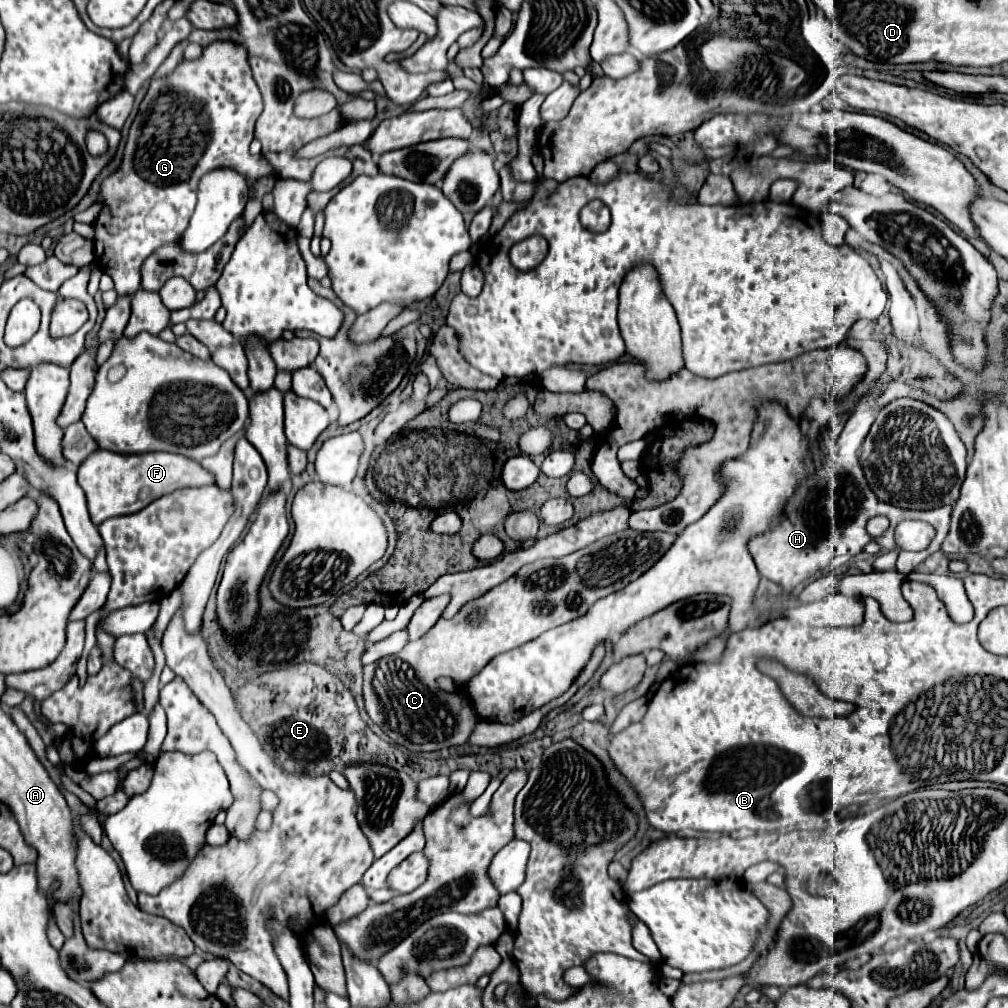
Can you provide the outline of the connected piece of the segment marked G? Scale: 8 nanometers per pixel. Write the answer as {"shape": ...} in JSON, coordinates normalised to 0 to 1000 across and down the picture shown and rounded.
{"shape":[[[211,41],[207,43],[199,57],[195,59],[182,59],[170,74],[162,76],[162,78],[150,78],[150,84],[148,84],[148,90],[144,94],[144,98],[140,100],[140,106],[138,106],[138,112],[136,116],[132,118],[130,122],[130,128],[128,128],[128,134],[126,134],[126,142],[124,142],[124,150],[122,150],[122,160],[118,164],[118,168],[104,180],[100,182],[100,188],[98,188],[98,193],[96,193],[96,199],[94,201],[100,201],[100,209],[98,213],[94,215],[94,219],[90,221],[92,229],[94,229],[94,235],[92,235],[92,243],[94,243],[94,255],[96,255],[96,263],[102,267],[102,271],[106,271],[112,279],[114,279],[114,289],[120,293],[120,291],[128,291],[132,293],[138,285],[140,285],[140,273],[138,273],[138,267],[140,267],[140,259],[144,255],[148,255],[148,251],[152,251],[152,247],[156,247],[156,243],[162,243],[164,239],[178,239],[182,229],[186,227],[188,223],[188,215],[191,213],[191,207],[193,207],[193,199],[195,199],[195,182],[197,178],[201,176],[201,172],[205,170],[211,170],[211,168],[217,168],[217,166],[233,166],[233,170],[237,170],[245,182],[249,184],[255,176],[263,176],[263,174],[271,174],[273,168],[271,164],[263,158],[263,156],[253,156],[247,152],[247,142],[251,140],[251,126],[253,126],[253,120],[255,116],[259,114],[259,108],[261,108],[261,100],[259,100],[259,92],[249,76],[249,66],[247,66],[247,61],[245,61],[245,49],[243,45],[239,43],[231,43],[231,41]]]}

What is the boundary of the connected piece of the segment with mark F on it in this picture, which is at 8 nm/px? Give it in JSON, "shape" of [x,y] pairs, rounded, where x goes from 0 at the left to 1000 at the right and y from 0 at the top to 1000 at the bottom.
{"shape":[[[112,447],[90,449],[76,465],[76,477],[86,493],[86,505],[92,521],[100,521],[108,513],[136,509],[156,493],[172,489],[180,483],[209,481],[211,471],[197,459],[174,451],[174,449],[142,449],[142,451],[120,451]]]}

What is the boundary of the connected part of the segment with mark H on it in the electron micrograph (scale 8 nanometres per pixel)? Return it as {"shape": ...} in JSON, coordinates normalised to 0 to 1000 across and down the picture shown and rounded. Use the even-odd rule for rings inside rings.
{"shape":[[[872,380],[864,392],[860,392],[852,398],[852,402],[848,404],[848,410],[838,420],[834,434],[820,447],[820,451],[822,451],[820,457],[791,483],[787,495],[783,497],[781,505],[779,505],[775,519],[771,523],[767,523],[763,529],[759,529],[755,533],[747,533],[743,537],[743,547],[749,555],[749,561],[755,568],[755,572],[761,572],[761,574],[773,578],[779,584],[777,590],[783,590],[797,574],[818,564],[822,561],[822,557],[826,555],[826,551],[850,551],[864,537],[870,537],[874,547],[886,547],[888,545],[886,527],[892,517],[898,515],[919,517],[930,527],[928,535],[922,539],[920,545],[892,547],[890,564],[896,570],[902,570],[924,549],[932,547],[936,535],[941,529],[944,501],[924,506],[890,505],[886,501],[878,501],[878,499],[870,497],[870,493],[866,493],[866,487],[862,485],[862,481],[858,477],[856,465],[852,461],[852,447],[854,447],[852,443],[854,443],[854,438],[858,436],[858,432],[862,430],[864,420],[868,418],[868,410],[872,406],[868,396],[878,386],[880,386],[880,380]],[[838,491],[844,491],[844,493],[838,493]],[[869,511],[878,511],[884,517],[884,521],[874,533],[866,535],[859,527],[859,520],[862,514]],[[828,523],[832,523],[832,525],[828,525]]]}

